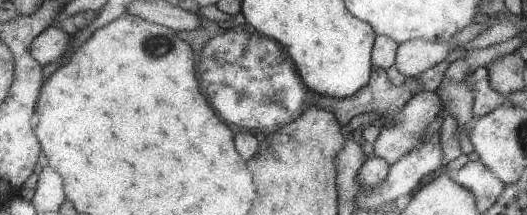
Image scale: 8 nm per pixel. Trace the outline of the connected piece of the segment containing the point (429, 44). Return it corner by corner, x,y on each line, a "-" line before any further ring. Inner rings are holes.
478,23
466,26
461,32
455,33
449,40
441,43
421,37
402,42
395,53
394,67
405,78
418,77
427,69
443,62
451,47
462,47
482,32
483,29

